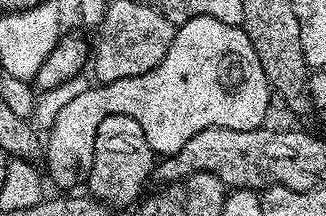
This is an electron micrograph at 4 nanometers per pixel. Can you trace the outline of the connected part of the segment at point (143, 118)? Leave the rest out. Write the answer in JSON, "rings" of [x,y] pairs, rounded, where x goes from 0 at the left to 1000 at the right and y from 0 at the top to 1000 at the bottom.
{"rings":[[[607,74],[586,83],[567,102],[549,106],[540,125],[540,162],[521,204],[521,222],[509,241],[509,259],[488,287],[460,333],[436,333],[436,352],[411,352],[387,370],[350,370],[347,380],[322,380],[316,389],[282,389],[264,426],[252,426],[252,444],[236,444],[221,477],[202,481],[202,500],[190,500],[190,519],[178,519],[178,537],[166,556],[160,597],[141,620],[141,750],[147,731],[147,787],[160,801],[160,824],[184,861],[209,861],[196,870],[233,870],[233,861],[267,829],[282,745],[288,741],[288,648],[301,611],[301,574],[313,574],[313,556],[325,556],[325,537],[350,537],[353,528],[383,528],[411,556],[423,556],[423,574],[436,593],[436,611],[448,630],[448,648],[460,667],[469,718],[512,722],[546,704],[546,685],[558,685],[558,667],[571,667],[571,648],[583,648],[583,630],[595,630],[607,611],[620,611],[632,593],[706,593],[709,602],[791,602],[813,579],[810,542],[822,528],[822,435],[828,454],[828,403],[816,370],[816,333],[804,333],[804,296],[791,278],[791,241],[764,227],[755,241],[755,194],[739,162],[739,125],[681,111],[681,93],[656,93],[644,74]]]}

